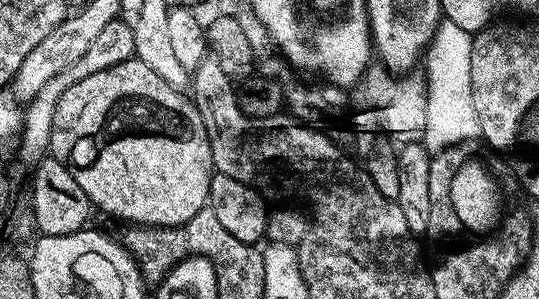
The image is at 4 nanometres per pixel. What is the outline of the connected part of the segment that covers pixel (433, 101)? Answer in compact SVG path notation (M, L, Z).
M444 18L437 24L432 42L426 49L428 105L422 143L432 154L452 144L475 141L480 136L478 114L474 114L474 98L470 90L472 38L473 33L462 30L462 26L454 26L454 22Z

